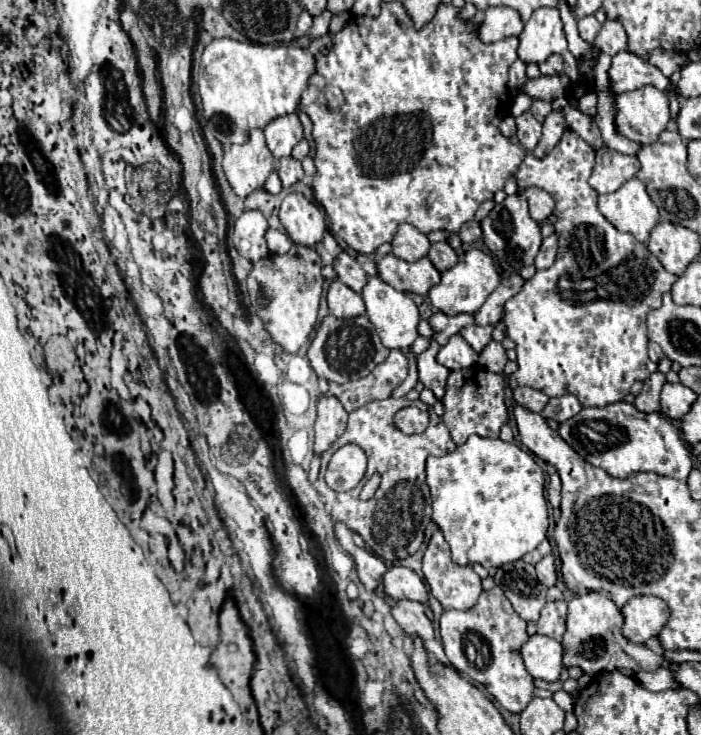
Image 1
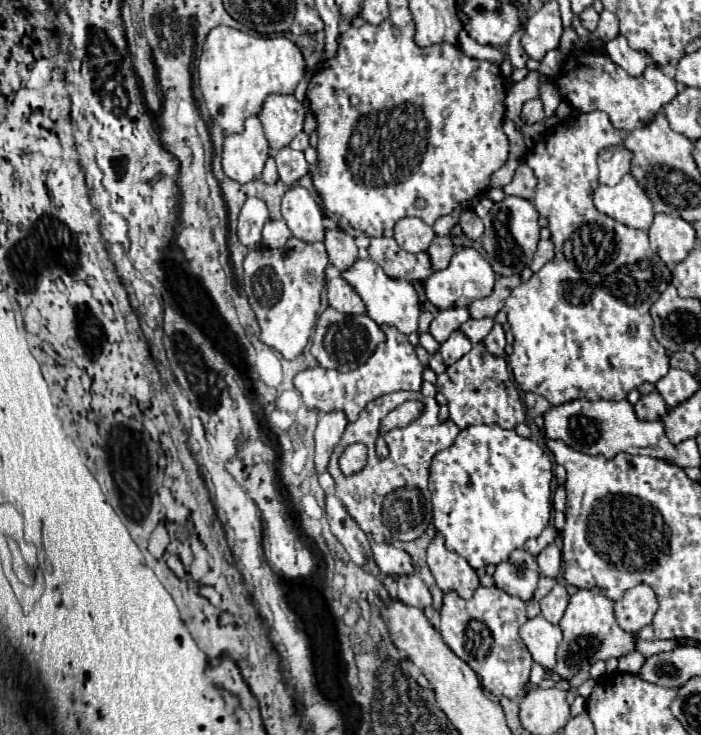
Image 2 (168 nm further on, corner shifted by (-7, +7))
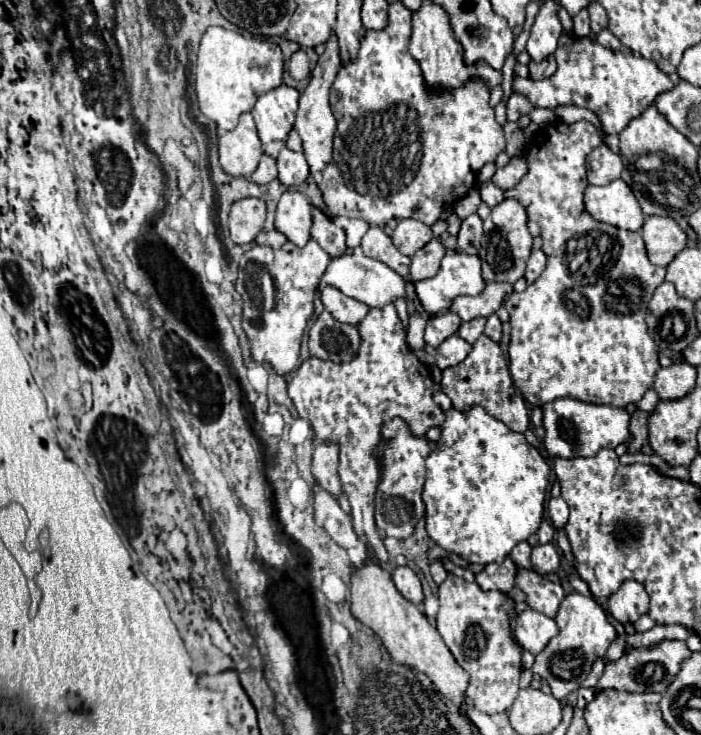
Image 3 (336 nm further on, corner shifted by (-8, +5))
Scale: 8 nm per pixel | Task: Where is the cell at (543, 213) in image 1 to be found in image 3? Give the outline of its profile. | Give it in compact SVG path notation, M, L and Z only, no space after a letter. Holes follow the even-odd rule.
M512 157L510 163L502 169L496 169L492 183L498 185L502 191L508 191L520 183L520 179L528 173L528 165L522 157Z

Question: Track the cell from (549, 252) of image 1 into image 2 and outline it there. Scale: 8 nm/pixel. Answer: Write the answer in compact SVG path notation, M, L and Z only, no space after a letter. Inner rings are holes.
M551 239L549 241L539 241L535 257L533 257L533 263L531 263L531 271L537 273L551 259L553 259L553 241Z

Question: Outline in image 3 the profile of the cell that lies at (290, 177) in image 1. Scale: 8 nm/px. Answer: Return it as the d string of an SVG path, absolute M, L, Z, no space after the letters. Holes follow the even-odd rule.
M282 147L278 155L278 173L280 173L278 175L280 183L284 183L286 187L292 189L302 185L310 175L304 153L296 153L296 151L290 151L288 147Z

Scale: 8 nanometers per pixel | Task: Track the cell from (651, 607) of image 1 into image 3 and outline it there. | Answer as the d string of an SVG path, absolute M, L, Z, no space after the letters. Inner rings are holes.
M634 579L624 581L622 587L608 599L608 611L620 623L636 623L648 613L648 607L650 597L646 589Z

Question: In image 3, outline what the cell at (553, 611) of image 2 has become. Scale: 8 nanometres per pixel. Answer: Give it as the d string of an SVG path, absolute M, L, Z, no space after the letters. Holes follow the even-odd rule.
M518 569L518 587L528 595L528 605L534 611L540 611L550 619L556 617L564 599L564 589L560 583L550 583L536 571Z

